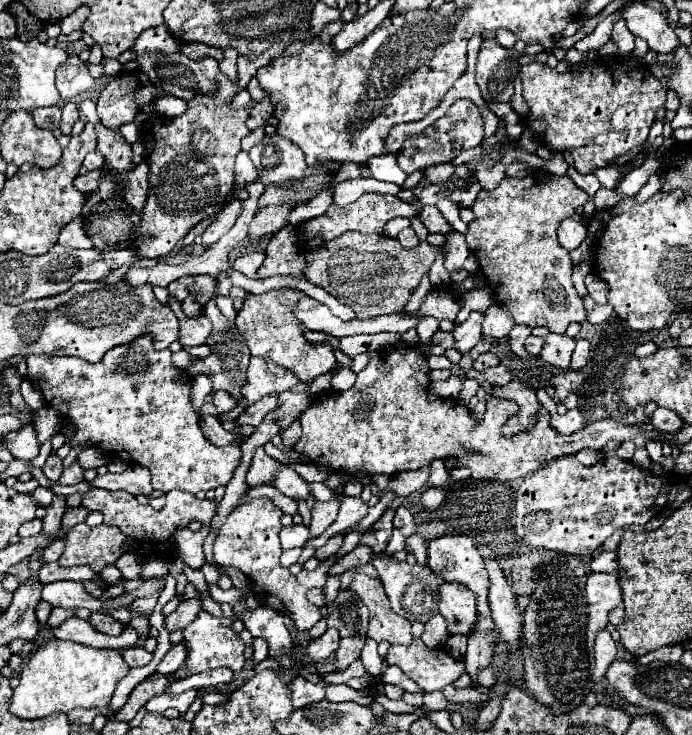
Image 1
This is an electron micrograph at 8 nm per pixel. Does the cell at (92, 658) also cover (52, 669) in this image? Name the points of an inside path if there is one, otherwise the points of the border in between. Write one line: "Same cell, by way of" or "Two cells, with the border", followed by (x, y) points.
Same cell, by way of (70, 664)

